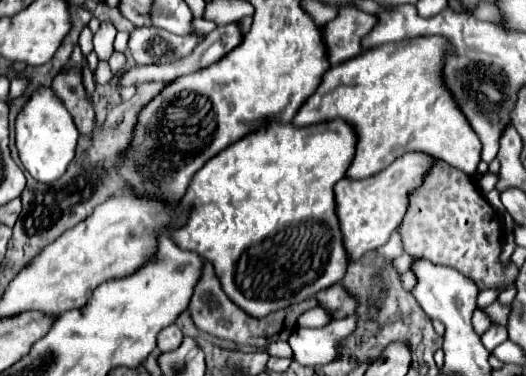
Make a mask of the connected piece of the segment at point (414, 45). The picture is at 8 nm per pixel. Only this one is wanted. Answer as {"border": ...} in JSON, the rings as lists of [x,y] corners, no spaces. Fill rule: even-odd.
{"border":[[[440,36],[412,38],[370,48],[352,60],[324,72],[318,90],[292,118],[296,126],[314,126],[344,120],[356,130],[356,154],[346,170],[348,180],[382,172],[406,152],[424,152],[440,158],[468,176],[478,176],[482,144],[454,104],[442,82],[442,52],[448,48]]]}

